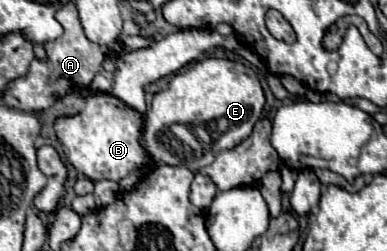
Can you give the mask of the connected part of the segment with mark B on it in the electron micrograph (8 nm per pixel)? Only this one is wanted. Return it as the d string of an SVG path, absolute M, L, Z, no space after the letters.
M89 92L85 96L85 108L75 116L57 116L55 134L65 148L67 160L91 180L121 180L129 172L137 170L145 162L145 150L141 146L143 116L131 110L125 102L107 92Z

